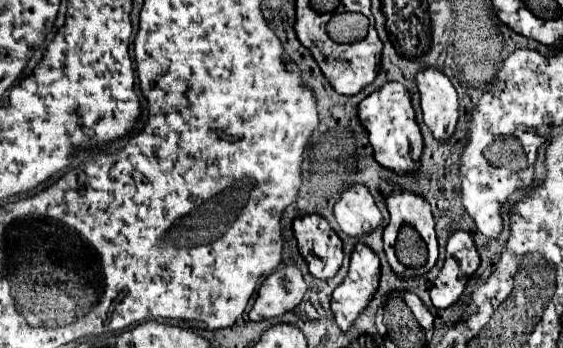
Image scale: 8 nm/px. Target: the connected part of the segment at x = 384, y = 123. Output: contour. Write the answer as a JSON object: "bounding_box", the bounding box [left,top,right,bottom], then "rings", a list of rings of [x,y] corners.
{"bounding_box":[359,82,423,174],"rings":[[[387,82],[381,90],[369,94],[359,106],[359,118],[369,132],[369,140],[375,150],[375,160],[395,174],[411,174],[421,166],[423,136],[415,122],[415,110],[411,106],[409,92],[397,84]]]}

